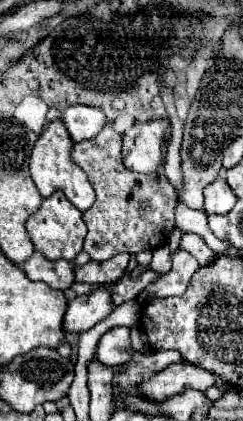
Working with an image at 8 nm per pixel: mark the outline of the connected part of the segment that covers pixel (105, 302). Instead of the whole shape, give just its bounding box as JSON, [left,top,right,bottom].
[63,287,115,333]

